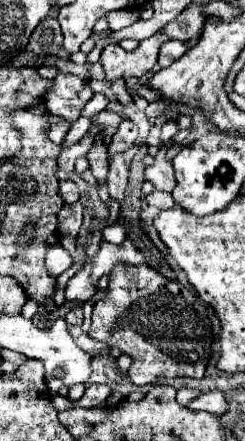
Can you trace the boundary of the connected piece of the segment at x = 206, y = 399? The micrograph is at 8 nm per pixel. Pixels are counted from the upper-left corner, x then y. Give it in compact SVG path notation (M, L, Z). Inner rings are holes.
M209 391L199 395L197 399L193 399L189 405L189 409L205 409L213 415L223 415L223 411L227 409L227 395L223 391Z

